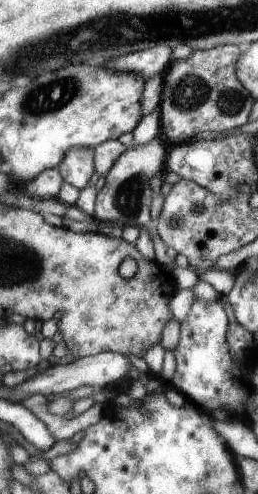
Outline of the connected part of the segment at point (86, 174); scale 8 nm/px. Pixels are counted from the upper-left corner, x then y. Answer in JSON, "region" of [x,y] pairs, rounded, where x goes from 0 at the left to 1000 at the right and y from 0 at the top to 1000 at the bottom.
{"region":[[[287,298],[221,336],[244,368],[267,370],[306,387],[337,379],[349,362],[372,358],[364,334],[364,300]]]}

